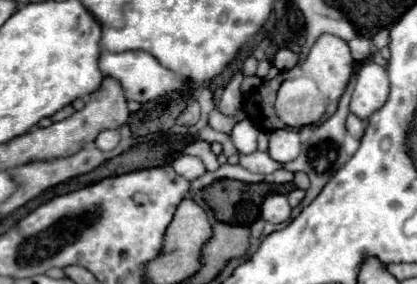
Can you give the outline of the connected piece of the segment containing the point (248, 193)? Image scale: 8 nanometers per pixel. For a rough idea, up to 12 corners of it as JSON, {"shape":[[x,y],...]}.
{"shape":[[222,179],[204,189],[216,221],[252,225],[272,185]]}

